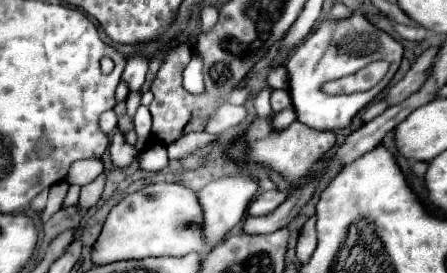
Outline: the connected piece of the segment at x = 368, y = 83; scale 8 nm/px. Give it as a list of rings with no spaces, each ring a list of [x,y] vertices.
[[[385,60],[371,62],[369,66],[361,68],[359,72],[355,72],[351,76],[327,82],[323,86],[323,90],[327,90],[329,94],[351,94],[351,92],[359,92],[359,90],[369,90],[377,82],[381,82],[381,78],[385,76],[387,68],[389,68],[389,62],[385,62]]]

